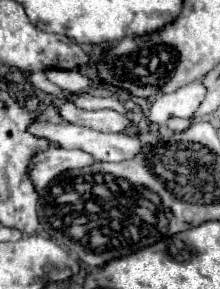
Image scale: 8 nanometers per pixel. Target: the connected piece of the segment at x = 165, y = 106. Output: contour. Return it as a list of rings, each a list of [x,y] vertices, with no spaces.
[[[196,80],[192,84],[186,84],[178,88],[176,92],[164,94],[158,100],[154,100],[150,108],[148,120],[152,124],[164,124],[168,118],[178,116],[178,118],[192,118],[198,106],[204,100],[204,84],[202,80]]]

